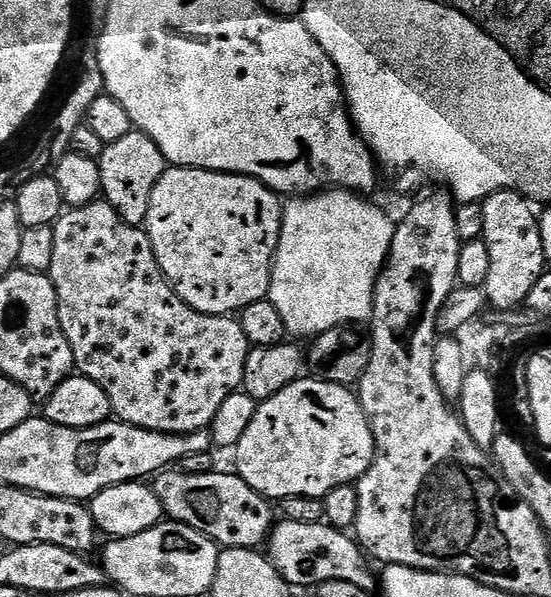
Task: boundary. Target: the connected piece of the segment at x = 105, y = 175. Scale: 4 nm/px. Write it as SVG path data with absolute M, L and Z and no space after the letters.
M133 131L125 139L106 146L98 163L103 188L102 200L108 201L113 211L117 211L121 219L125 219L125 223L142 226L147 219L153 187L157 187L157 179L161 179L161 175L169 167L157 143L153 143L153 139L149 139L144 133Z

